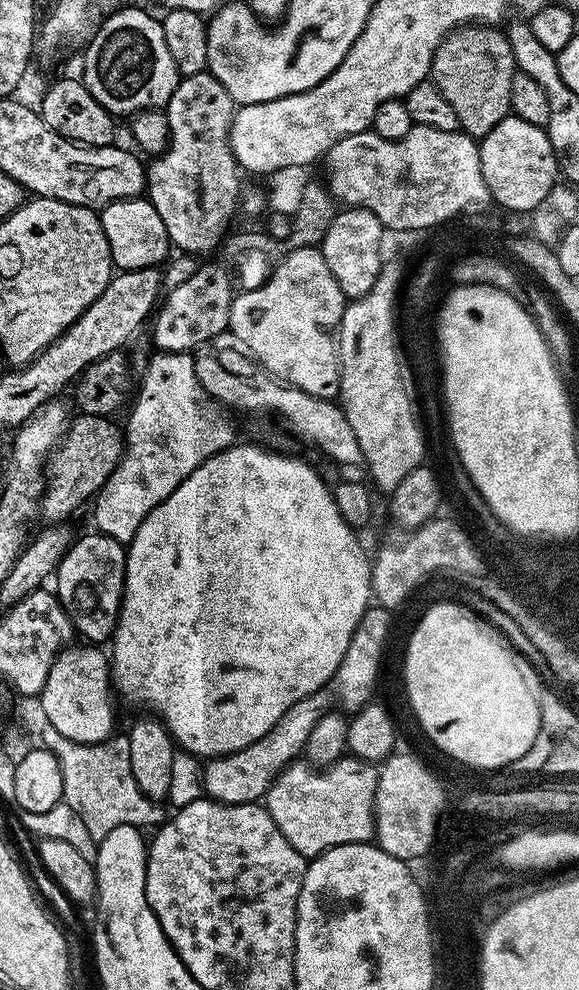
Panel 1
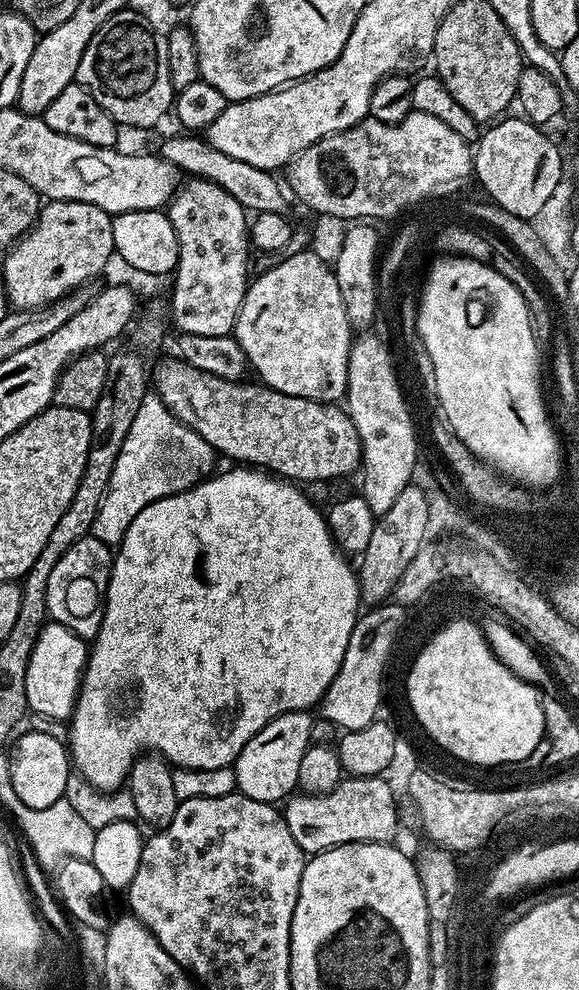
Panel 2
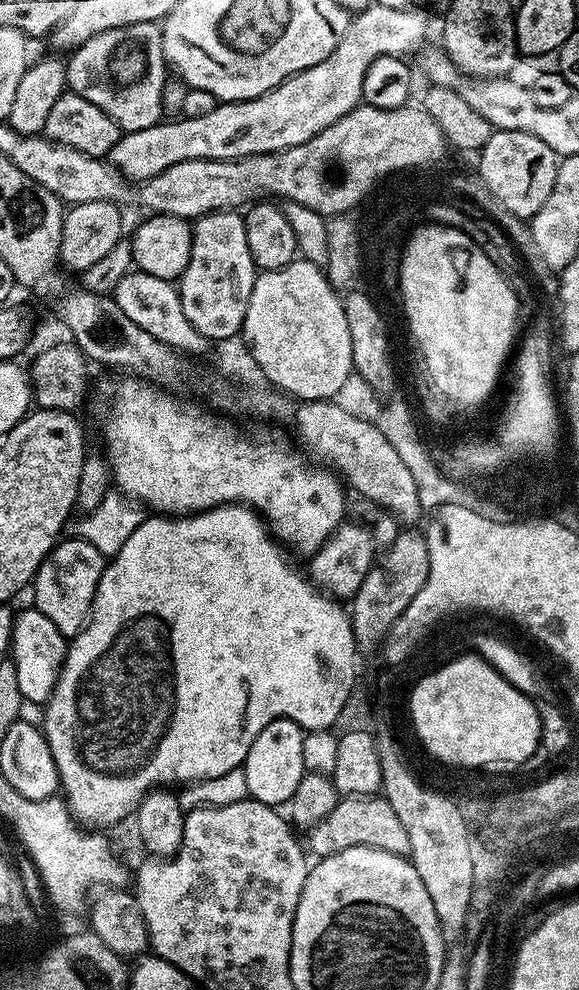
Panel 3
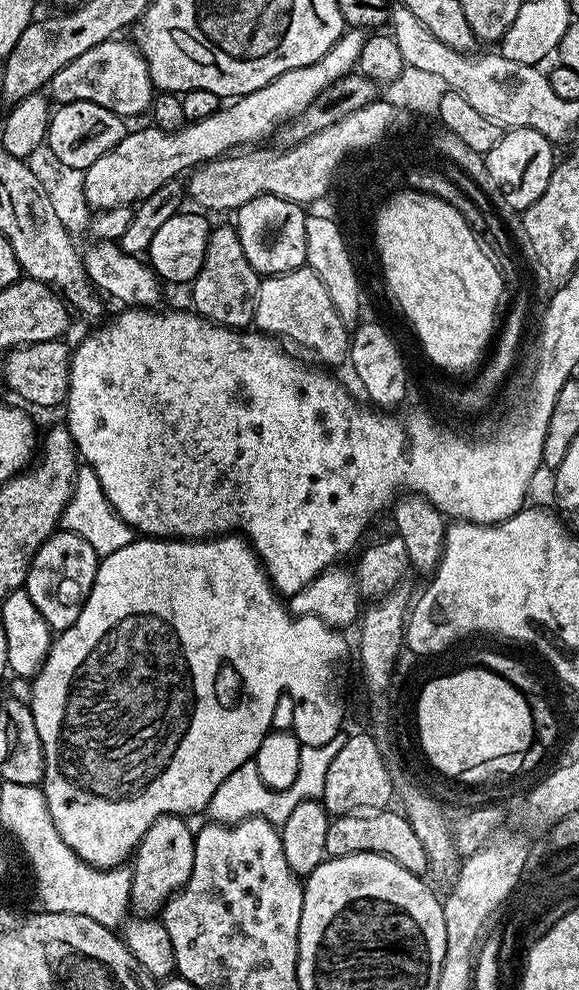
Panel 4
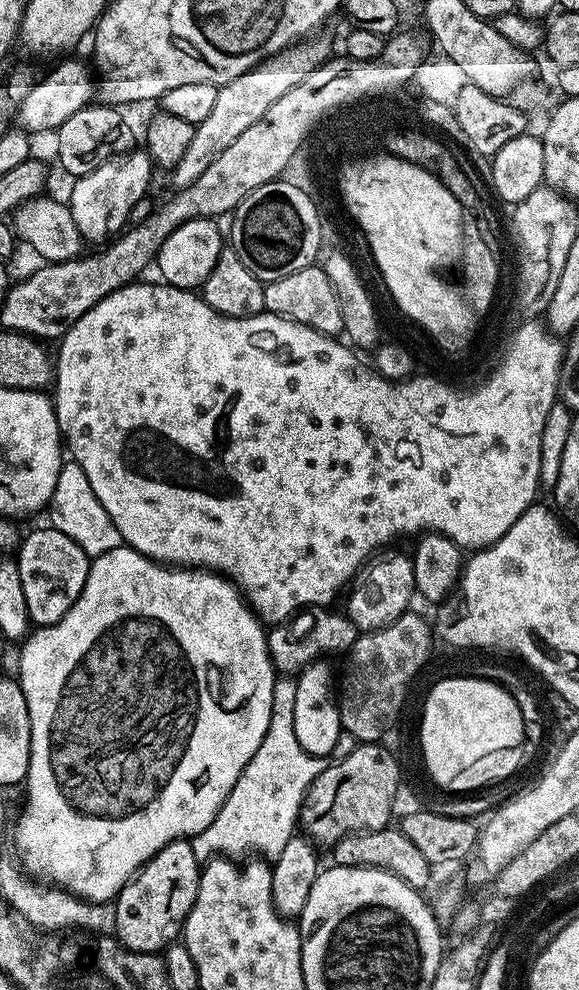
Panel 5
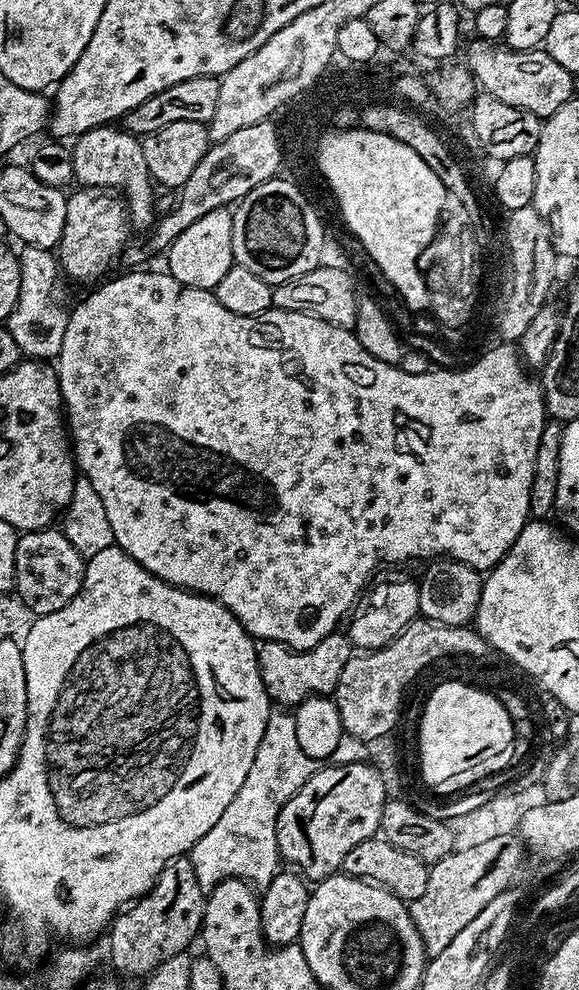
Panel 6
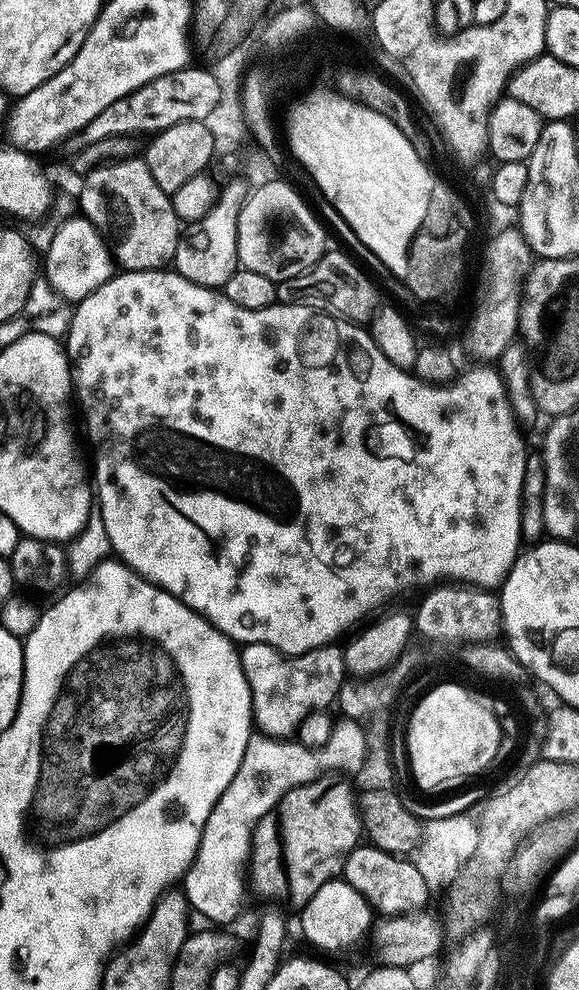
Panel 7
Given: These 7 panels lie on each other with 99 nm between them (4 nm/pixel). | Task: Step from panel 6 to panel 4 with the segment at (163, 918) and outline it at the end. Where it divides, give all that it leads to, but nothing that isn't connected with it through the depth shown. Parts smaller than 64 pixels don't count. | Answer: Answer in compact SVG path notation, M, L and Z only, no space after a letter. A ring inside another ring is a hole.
M163 816L146 830L134 853L132 869L131 911L137 917L155 917L171 896L186 886L190 870L194 870L194 828L182 816Z

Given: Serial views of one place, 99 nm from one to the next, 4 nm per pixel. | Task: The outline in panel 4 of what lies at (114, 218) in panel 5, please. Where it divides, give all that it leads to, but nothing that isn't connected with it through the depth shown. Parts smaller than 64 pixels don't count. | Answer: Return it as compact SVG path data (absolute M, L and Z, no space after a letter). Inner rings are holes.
M345 31L316 64L286 70L286 74L274 78L266 86L229 103L232 104L229 108L228 105L221 107L220 111L201 120L193 120L176 132L163 132L155 126L140 128L137 132L129 131L118 146L84 170L83 190L89 209L136 206L171 179L241 146L255 145L252 144L255 140L270 135L272 131L273 135L289 120L302 115L335 80L349 75L356 68L365 39L363 31Z

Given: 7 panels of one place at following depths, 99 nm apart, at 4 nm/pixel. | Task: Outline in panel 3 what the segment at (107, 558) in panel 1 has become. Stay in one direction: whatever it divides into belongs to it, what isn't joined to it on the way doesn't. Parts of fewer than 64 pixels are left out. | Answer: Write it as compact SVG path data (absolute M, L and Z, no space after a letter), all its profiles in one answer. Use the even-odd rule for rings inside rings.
M79 538L61 539L53 548L52 553L42 562L42 566L36 571L34 589L36 588L36 600L34 607L66 638L79 634L88 623L92 611L92 599L96 597L96 587L100 581L101 574L106 567L106 558L90 542Z

